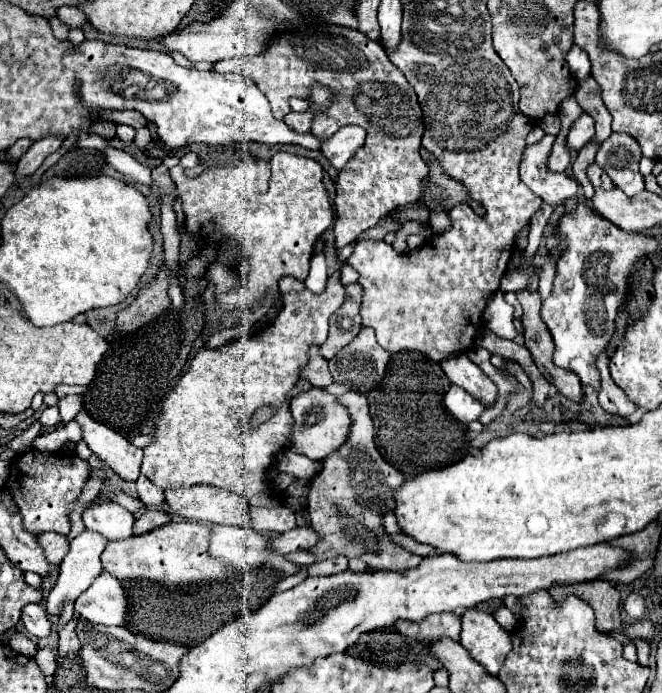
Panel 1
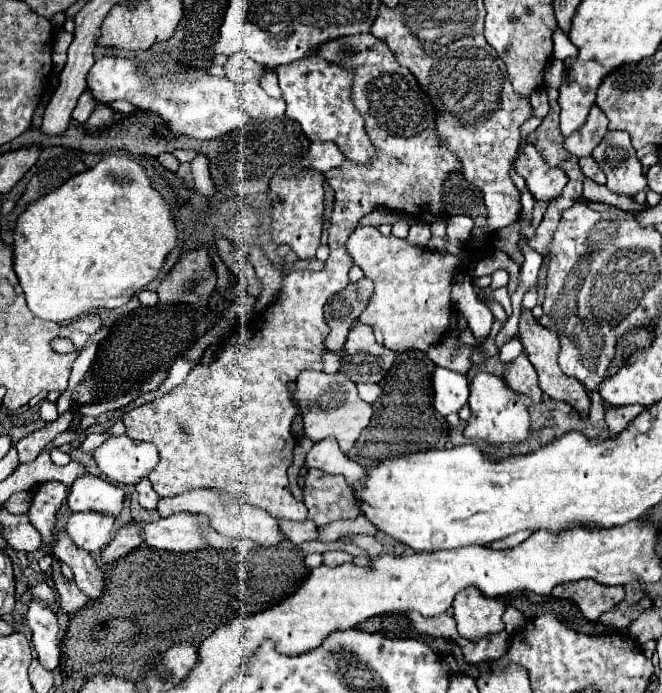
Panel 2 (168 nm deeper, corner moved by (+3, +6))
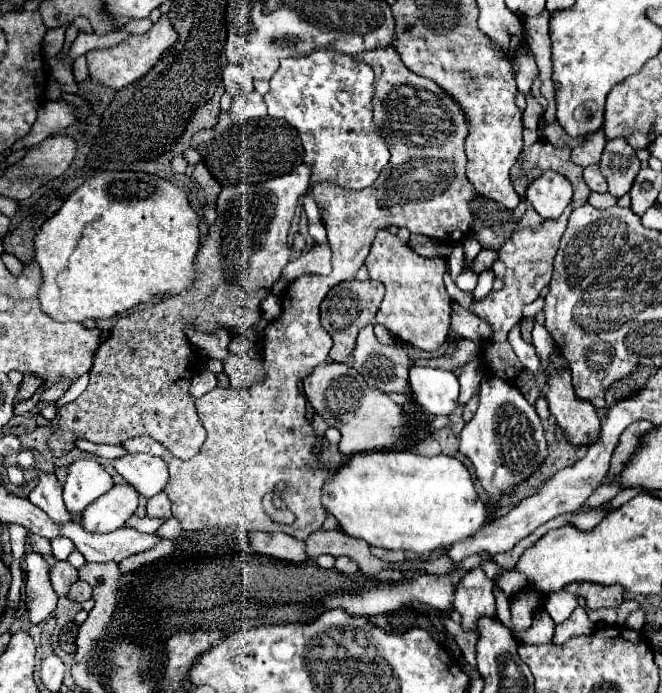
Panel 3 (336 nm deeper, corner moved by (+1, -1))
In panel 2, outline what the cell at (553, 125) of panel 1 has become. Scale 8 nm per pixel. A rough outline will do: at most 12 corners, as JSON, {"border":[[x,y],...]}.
{"border":[[545,89],[529,97],[533,115],[545,119],[549,113]]}

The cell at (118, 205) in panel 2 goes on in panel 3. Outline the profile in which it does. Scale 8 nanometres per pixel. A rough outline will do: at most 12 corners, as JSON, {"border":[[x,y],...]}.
{"border":[[87,178],[35,236],[41,310],[121,316],[197,280],[175,184]]}

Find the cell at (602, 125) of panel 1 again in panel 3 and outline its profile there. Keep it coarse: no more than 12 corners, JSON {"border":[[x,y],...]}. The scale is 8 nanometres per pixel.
{"border":[[593,132],[581,146],[571,150],[577,166],[599,164],[607,138]]}

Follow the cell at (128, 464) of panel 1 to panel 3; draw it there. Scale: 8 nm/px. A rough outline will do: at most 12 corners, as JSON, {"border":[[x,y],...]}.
{"border":[[127,454],[113,466],[145,498],[163,492],[167,464],[153,454]]}

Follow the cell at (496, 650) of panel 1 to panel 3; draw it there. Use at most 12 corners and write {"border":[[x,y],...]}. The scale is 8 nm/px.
{"border":[[481,568],[457,584],[453,606],[463,628],[495,616],[493,580]]}

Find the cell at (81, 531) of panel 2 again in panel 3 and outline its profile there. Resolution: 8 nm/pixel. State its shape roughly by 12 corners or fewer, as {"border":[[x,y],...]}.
{"border":[[115,484],[85,508],[89,532],[111,532],[135,512],[139,492]]}

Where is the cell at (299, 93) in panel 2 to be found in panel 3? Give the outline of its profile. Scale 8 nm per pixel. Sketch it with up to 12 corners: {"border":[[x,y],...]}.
{"border":[[341,52],[281,58],[269,116],[311,184],[363,190],[389,162],[375,76]]}

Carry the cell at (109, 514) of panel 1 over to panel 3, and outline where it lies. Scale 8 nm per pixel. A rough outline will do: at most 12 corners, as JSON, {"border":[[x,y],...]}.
{"border":[[75,460],[63,500],[83,512],[113,486],[97,460]]}

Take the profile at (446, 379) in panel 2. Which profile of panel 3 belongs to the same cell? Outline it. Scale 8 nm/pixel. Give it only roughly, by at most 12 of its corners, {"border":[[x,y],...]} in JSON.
{"border":[[411,366],[415,402],[431,414],[457,408],[449,370]]}

